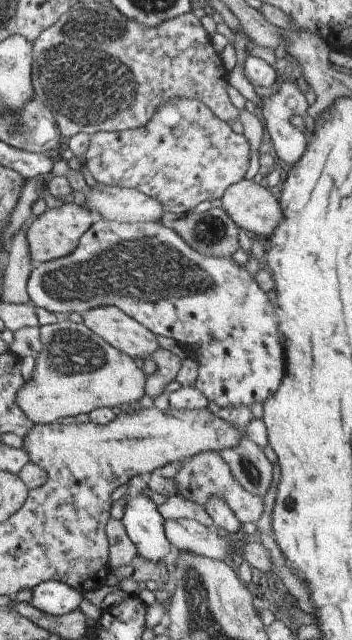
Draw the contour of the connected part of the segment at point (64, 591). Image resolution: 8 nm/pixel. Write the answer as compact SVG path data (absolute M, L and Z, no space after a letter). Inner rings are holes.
M42 581L32 589L30 605L42 613L62 616L78 608L82 593L58 581Z

